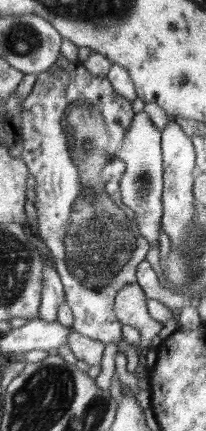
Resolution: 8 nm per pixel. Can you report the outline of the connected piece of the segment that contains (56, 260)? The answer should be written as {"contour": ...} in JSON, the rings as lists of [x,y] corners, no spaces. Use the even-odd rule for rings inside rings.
{"contour":[[[61,53],[52,68],[37,76],[34,87],[23,101],[21,116],[18,126],[23,136],[20,156],[37,182],[33,202],[37,208],[39,236],[51,250],[48,258],[64,286],[66,303],[74,316],[71,328],[104,345],[118,344],[122,339],[122,324],[116,317],[114,300],[125,285],[138,282],[137,266],[151,248],[139,232],[135,212],[122,203],[120,195],[120,180],[126,164],[117,156],[117,151],[134,117],[132,102],[117,94],[107,77],[91,76],[82,62],[71,62]]]}

